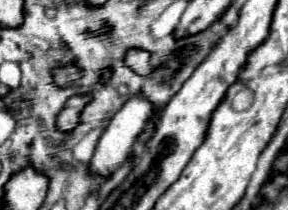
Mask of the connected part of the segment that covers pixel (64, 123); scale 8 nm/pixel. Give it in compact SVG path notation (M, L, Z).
M75 94L67 100L63 112L57 116L57 128L63 130L63 132L71 132L75 130L75 126L79 126L81 122L81 114L85 110L85 106L93 100L91 94Z

